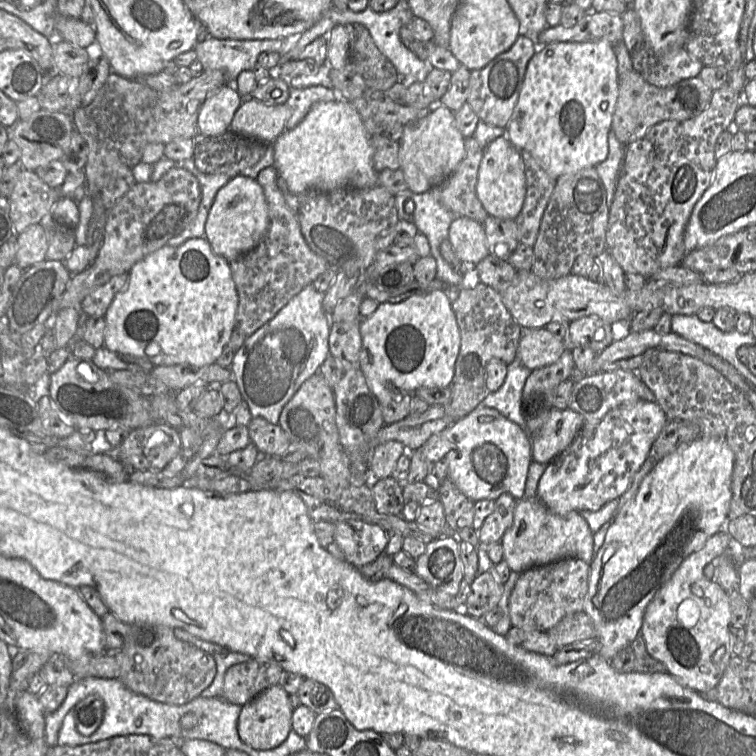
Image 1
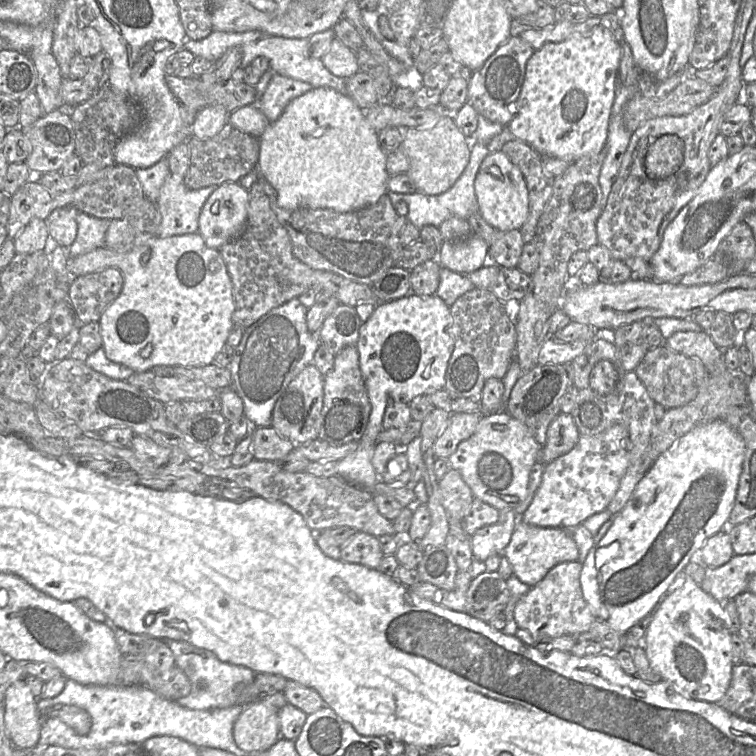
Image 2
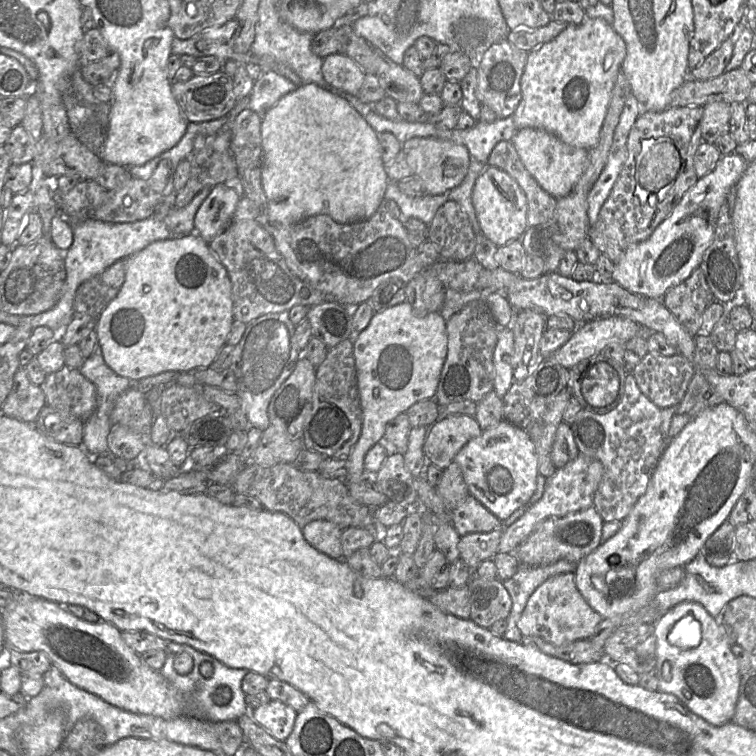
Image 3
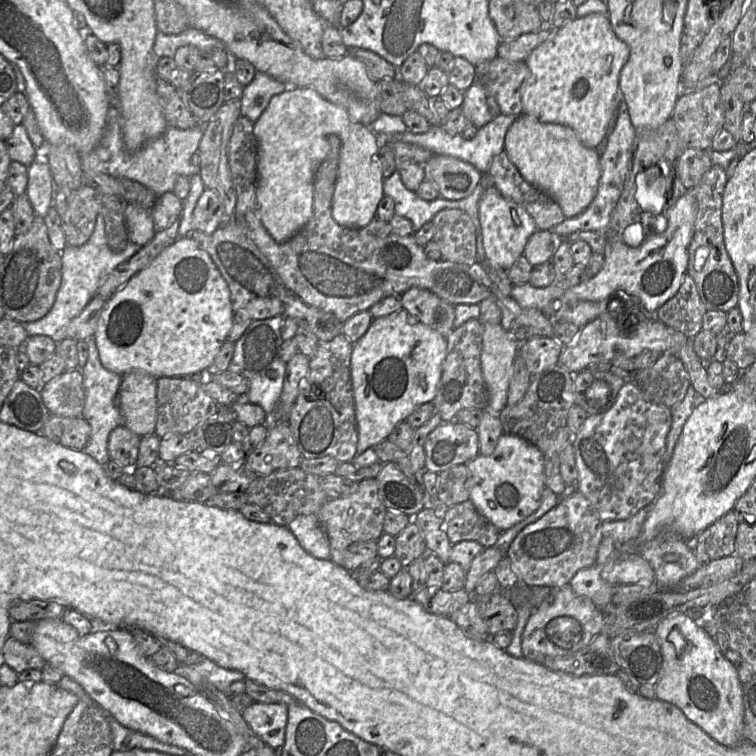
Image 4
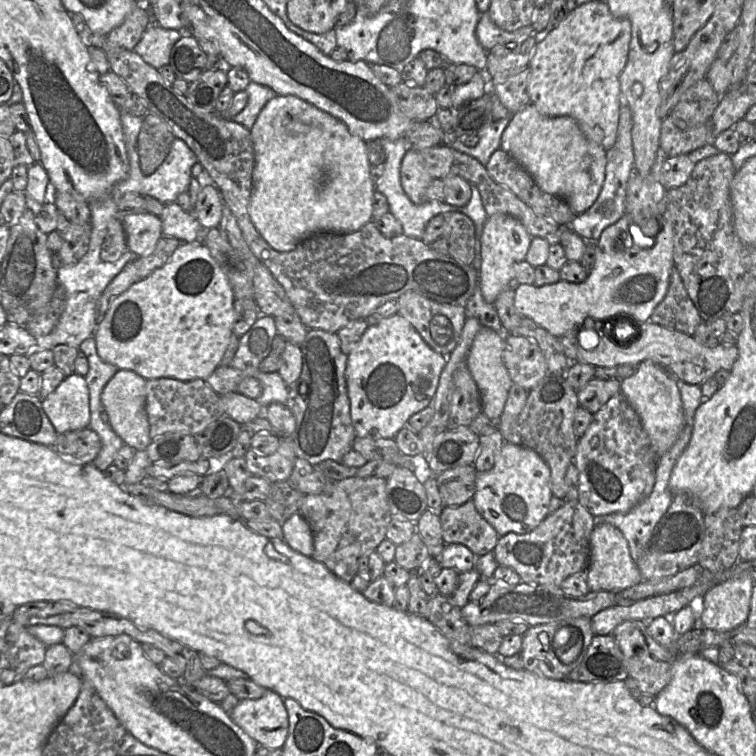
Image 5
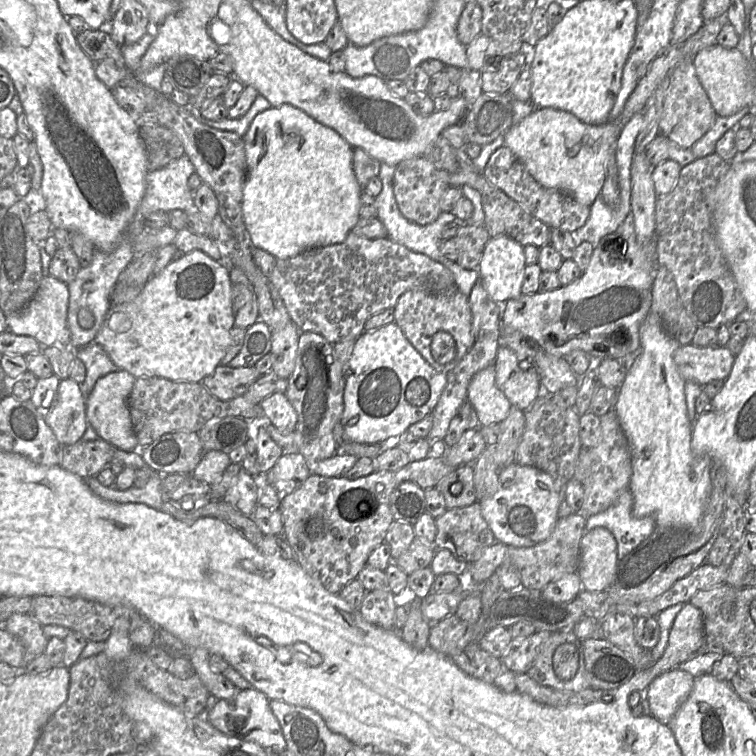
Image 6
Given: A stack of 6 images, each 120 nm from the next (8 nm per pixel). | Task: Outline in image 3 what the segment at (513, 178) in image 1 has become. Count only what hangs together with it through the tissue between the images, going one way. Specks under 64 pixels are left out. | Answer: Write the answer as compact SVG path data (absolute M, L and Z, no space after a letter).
M487 166L478 176L472 192L472 203L481 233L498 247L521 239L528 227L526 195L518 183L499 168Z

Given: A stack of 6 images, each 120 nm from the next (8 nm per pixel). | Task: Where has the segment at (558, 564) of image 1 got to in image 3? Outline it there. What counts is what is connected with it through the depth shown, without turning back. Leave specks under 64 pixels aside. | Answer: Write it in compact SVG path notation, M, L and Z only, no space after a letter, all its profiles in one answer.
M574 572L547 579L530 596L518 627L523 638L537 637L555 646L589 639L602 621L599 614L585 602L575 586Z

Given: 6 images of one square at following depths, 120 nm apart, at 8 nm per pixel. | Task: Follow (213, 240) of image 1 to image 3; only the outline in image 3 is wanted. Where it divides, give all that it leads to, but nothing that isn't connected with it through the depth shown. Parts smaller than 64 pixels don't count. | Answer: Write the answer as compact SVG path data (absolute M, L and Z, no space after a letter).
M225 184L212 187L195 215L195 233L209 244L227 228L240 199L236 191Z

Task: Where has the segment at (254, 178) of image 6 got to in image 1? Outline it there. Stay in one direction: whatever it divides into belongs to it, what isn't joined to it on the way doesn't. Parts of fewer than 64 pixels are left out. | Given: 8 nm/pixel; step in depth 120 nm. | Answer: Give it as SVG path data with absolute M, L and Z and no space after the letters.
M347 100L313 104L303 120L293 129L285 130L272 145L274 167L291 193L366 189L379 183L379 173L373 165L371 135L356 108Z

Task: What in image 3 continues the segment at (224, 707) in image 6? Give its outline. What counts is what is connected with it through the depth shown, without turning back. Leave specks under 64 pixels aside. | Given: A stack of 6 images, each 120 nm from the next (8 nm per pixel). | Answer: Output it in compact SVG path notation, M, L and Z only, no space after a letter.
M273 700L250 712L252 718L279 741L285 741L291 734L298 713L292 707Z

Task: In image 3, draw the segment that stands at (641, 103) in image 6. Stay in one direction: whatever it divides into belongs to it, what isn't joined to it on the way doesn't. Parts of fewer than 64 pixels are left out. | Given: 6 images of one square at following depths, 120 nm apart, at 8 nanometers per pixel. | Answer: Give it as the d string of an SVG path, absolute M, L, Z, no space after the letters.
M519 129L513 135L511 142L528 172L556 199L568 195L573 190L587 162L588 149L568 145L556 135L542 129Z

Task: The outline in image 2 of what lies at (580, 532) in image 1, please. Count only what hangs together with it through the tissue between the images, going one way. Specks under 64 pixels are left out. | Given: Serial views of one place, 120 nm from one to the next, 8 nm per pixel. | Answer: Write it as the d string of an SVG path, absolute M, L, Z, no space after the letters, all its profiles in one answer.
M516 515L515 528L503 555L510 562L514 576L533 587L556 565L566 561L577 561L579 549L567 529L530 525L525 523L521 516Z

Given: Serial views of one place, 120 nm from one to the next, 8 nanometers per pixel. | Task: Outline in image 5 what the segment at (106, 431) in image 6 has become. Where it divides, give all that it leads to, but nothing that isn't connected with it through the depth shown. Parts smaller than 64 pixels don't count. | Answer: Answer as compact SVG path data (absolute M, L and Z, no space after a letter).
M119 369L104 386L100 398L104 416L114 433L135 450L145 450L152 441L145 410L146 381L131 370Z

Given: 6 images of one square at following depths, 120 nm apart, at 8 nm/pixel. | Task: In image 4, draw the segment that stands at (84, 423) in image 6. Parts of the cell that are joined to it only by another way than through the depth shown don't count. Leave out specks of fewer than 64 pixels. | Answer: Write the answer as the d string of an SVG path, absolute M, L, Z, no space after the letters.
M81 369L64 371L43 384L39 391L50 414L68 418L83 417L85 390Z

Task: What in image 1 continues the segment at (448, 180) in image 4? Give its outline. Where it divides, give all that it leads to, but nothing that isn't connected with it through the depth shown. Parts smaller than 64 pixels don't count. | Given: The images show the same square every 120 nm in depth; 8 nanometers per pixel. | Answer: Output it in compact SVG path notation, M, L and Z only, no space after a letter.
M442 105L404 126L399 158L408 190L424 193L439 186L457 169L464 156L465 138L456 125L454 112L446 106Z

